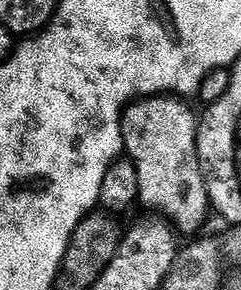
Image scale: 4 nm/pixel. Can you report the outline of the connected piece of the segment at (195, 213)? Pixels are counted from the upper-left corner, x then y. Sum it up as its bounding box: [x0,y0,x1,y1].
[121,95,211,235]

